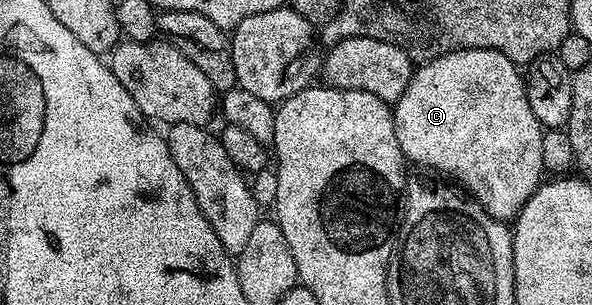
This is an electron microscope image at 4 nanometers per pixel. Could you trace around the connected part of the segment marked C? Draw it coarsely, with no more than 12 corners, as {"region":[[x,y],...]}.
{"region":[[458,49],[392,107],[409,164],[494,219],[545,174],[521,68]]}

